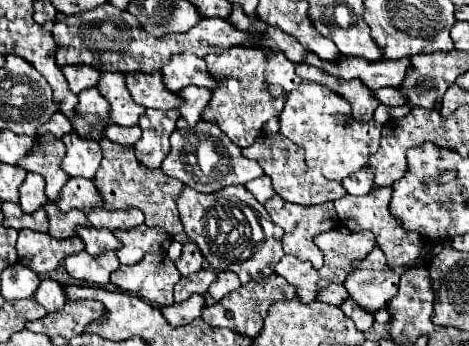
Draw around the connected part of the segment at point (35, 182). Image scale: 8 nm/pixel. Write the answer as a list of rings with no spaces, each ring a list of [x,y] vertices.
[[[27,173],[27,179],[21,183],[19,193],[21,193],[19,205],[21,205],[21,209],[25,213],[37,211],[47,201],[47,197],[45,197],[45,181],[37,173]]]

